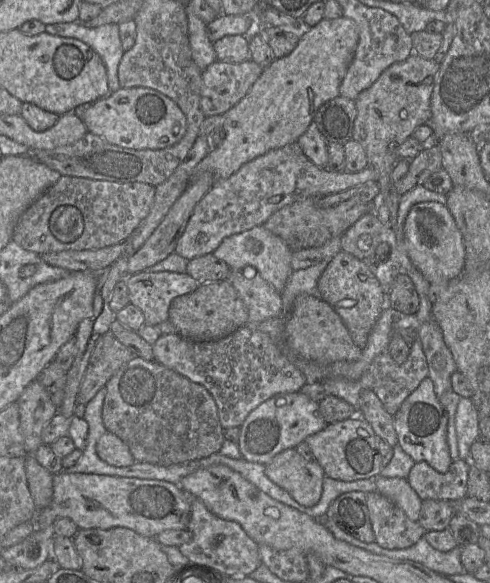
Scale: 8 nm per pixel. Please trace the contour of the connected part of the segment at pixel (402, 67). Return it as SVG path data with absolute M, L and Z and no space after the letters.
M415 52L407 59L394 63L387 68L375 83L361 92L355 99L357 115L353 125L352 139L359 142L366 152L369 167L379 174L378 184L382 196L385 197L393 189L392 172L399 160L398 149L421 125L430 122L431 98L435 85L435 78L440 69L440 63L435 59L425 59Z

